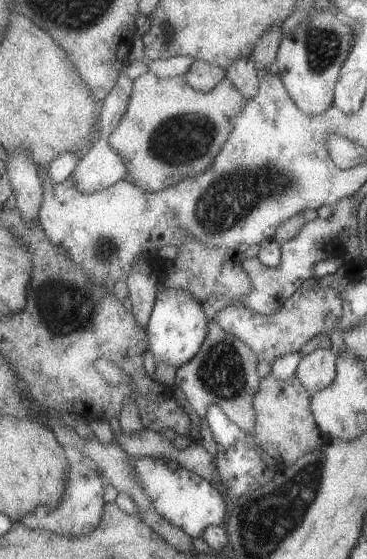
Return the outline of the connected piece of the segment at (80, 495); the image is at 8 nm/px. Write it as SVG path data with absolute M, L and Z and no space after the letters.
M83 461L70 463L68 471L66 471L66 485L62 491L62 499L56 505L56 509L50 509L46 505L38 505L30 513L26 513L19 522L28 529L48 530L56 535L66 535L66 537L91 534L98 527L98 522L104 513L104 483L103 477L100 477L94 469L90 469Z

